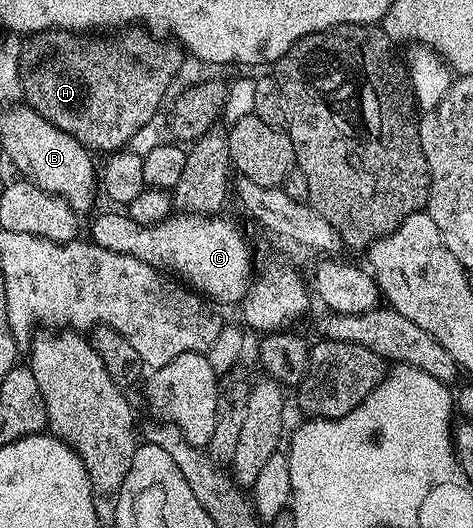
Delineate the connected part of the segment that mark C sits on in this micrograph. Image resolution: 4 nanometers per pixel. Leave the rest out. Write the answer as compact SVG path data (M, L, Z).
M110 210L114 211L96 216L90 227L89 238L100 245L100 249L131 255L163 272L173 273L183 284L189 285L215 304L238 305L245 299L252 282L250 251L246 248L241 229L232 220L221 219L223 216L218 213L209 217L174 213L161 223L146 226L134 223L121 210Z

